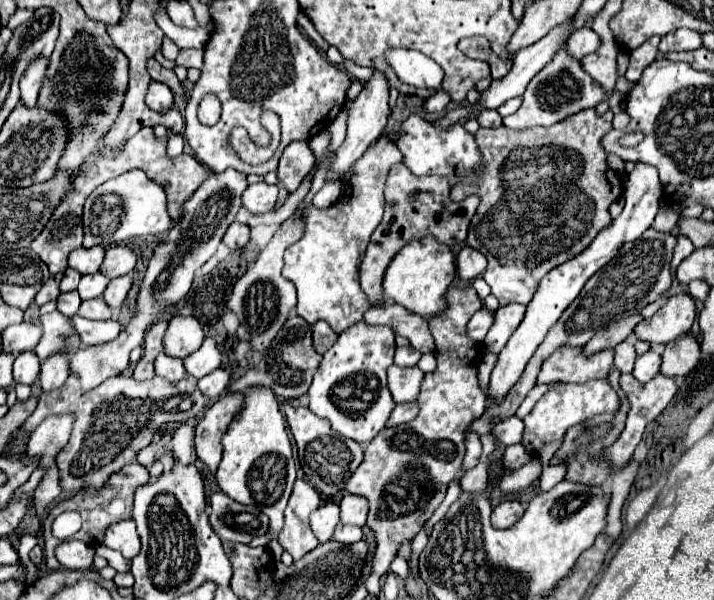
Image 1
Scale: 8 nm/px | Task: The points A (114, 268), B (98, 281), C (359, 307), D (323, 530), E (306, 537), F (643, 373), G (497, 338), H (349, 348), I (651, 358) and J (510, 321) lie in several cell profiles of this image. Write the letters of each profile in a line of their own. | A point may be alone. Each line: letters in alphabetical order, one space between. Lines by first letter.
A
B
C
D
E
F I
G J
H

